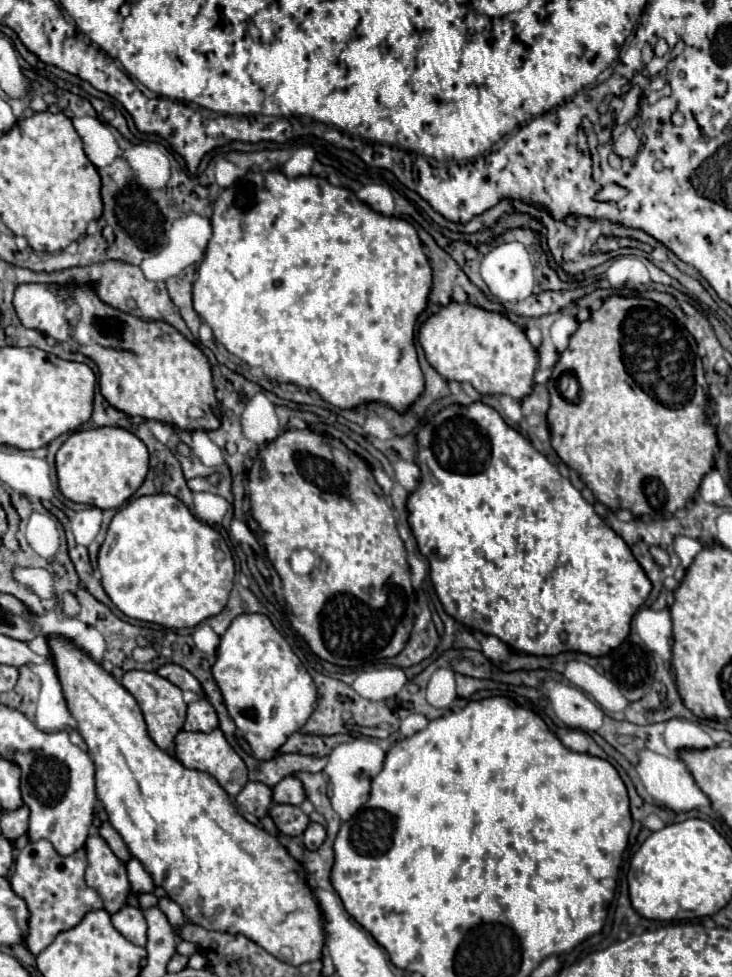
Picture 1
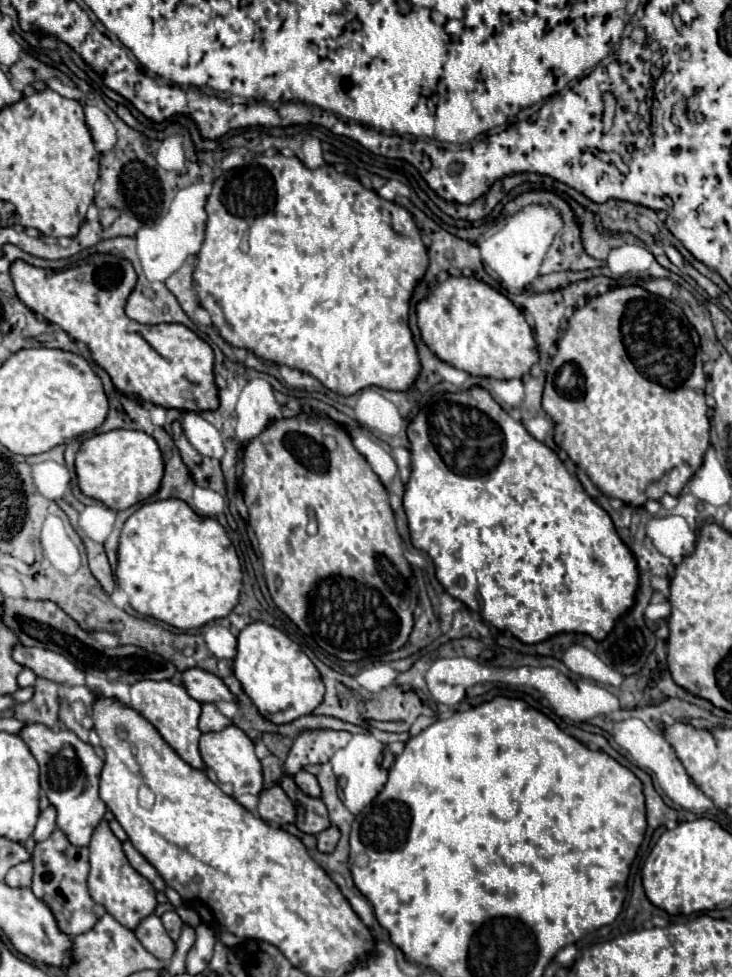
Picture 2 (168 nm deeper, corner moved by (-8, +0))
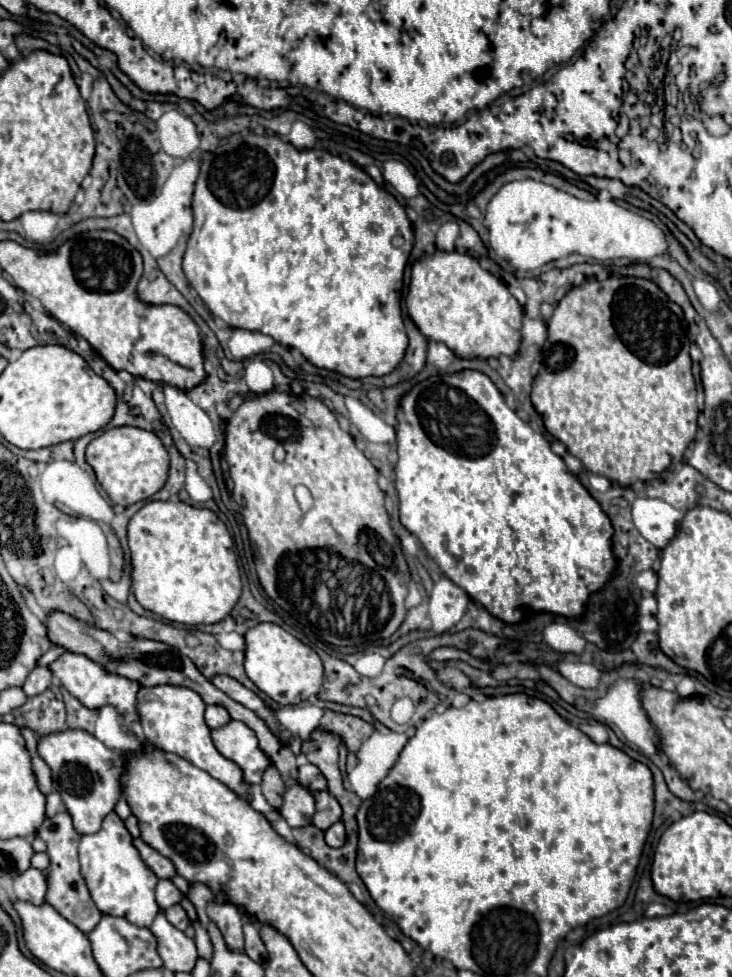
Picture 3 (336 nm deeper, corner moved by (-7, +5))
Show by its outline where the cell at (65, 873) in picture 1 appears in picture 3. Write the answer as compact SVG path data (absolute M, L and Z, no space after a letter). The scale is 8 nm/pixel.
M61 810L53 818L45 818L45 822L39 826L39 838L47 842L47 854L51 858L51 868L47 872L47 902L73 926L77 926L81 932L89 934L97 922L101 920L101 912L95 908L95 902L89 896L89 890L85 886L85 880L79 872L79 860L77 860L77 846L81 840L81 834L73 828L69 812Z

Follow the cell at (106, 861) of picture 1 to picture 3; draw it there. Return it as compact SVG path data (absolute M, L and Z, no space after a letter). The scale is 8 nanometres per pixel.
M111 812L103 820L99 832L81 836L79 864L91 898L103 914L125 918L127 922L139 928L151 926L153 918L159 912L159 906L155 902L155 884L159 878L141 860L139 850L133 844L133 836L129 834L125 822L115 812Z

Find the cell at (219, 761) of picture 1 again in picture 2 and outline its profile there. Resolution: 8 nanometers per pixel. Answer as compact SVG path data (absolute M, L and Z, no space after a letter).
M234 725L226 727L224 731L218 731L218 733L204 733L200 737L200 755L202 755L206 769L214 771L216 779L222 785L230 785L232 797L240 797L244 793L258 795L264 789L262 767L254 753L254 743L246 737L246 733L240 733L240 729L236 729Z

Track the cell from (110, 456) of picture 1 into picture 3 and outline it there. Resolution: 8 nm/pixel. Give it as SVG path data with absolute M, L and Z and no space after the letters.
M131 426L111 428L99 434L87 446L87 462L93 466L109 500L117 506L131 506L135 502L149 500L163 488L169 472L169 454L163 442L153 432Z

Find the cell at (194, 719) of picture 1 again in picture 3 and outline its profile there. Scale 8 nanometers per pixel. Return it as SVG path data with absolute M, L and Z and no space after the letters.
M207 706L207 710L205 710L205 722L211 728L221 728L227 722L231 722L231 716L229 716L229 712L223 706Z

